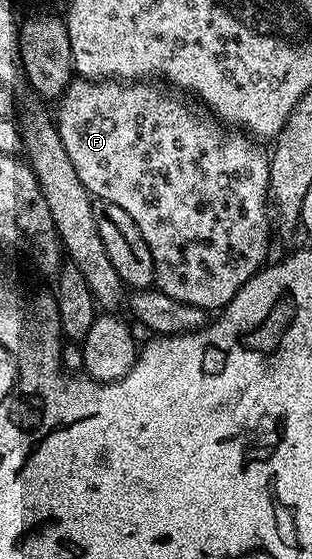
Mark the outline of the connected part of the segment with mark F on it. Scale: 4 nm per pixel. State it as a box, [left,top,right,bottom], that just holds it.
[56,77,272,313]

